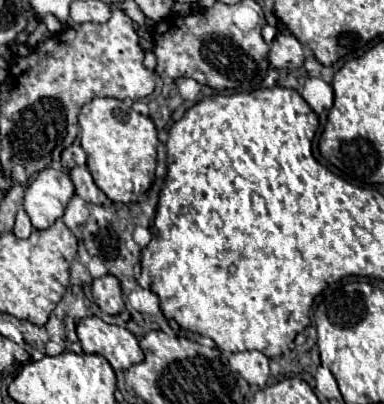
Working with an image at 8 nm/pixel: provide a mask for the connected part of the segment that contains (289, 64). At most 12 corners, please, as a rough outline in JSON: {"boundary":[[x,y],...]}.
{"boundary":[[289,32],[271,42],[269,62],[279,70],[303,66],[303,48]]}

